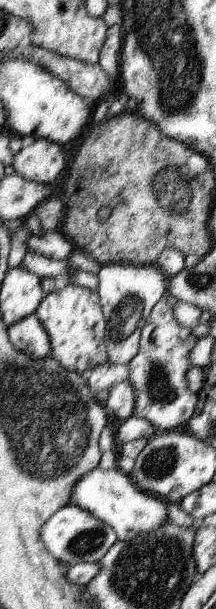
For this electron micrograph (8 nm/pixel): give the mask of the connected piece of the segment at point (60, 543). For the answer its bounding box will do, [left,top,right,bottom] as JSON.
[41,504,118,566]

